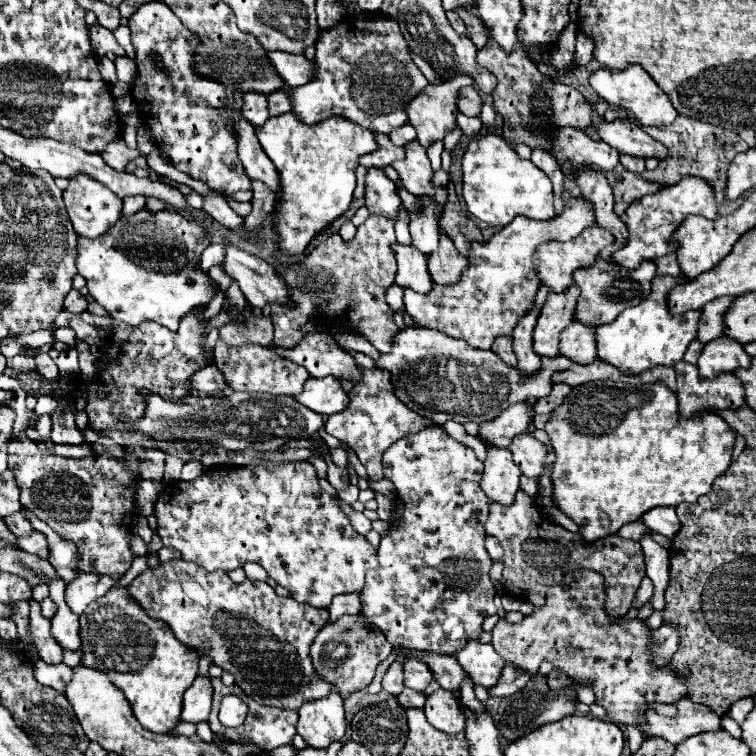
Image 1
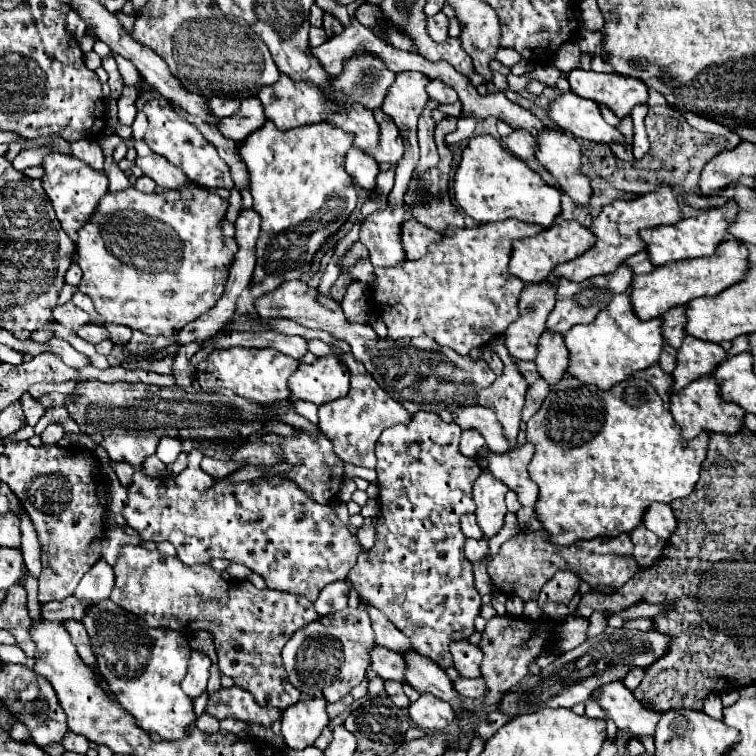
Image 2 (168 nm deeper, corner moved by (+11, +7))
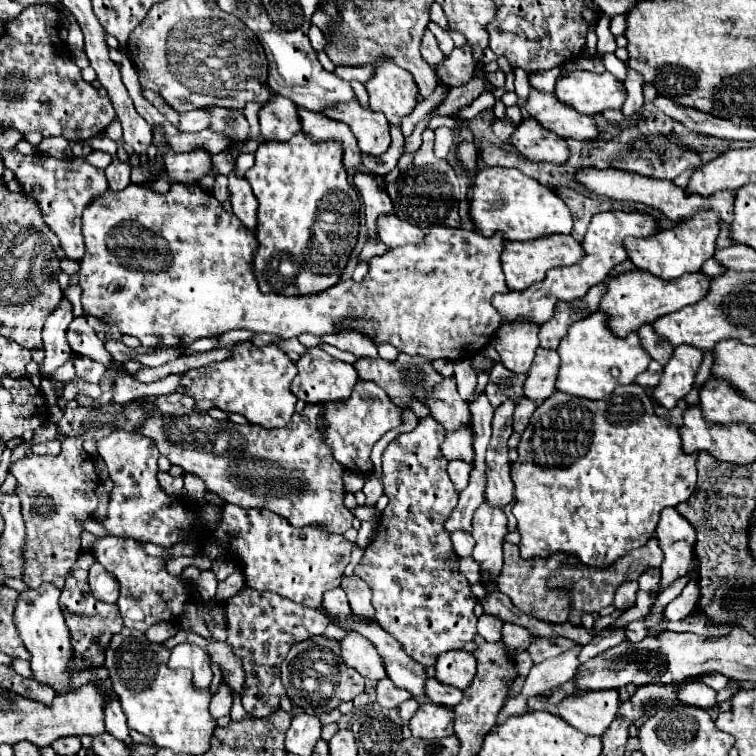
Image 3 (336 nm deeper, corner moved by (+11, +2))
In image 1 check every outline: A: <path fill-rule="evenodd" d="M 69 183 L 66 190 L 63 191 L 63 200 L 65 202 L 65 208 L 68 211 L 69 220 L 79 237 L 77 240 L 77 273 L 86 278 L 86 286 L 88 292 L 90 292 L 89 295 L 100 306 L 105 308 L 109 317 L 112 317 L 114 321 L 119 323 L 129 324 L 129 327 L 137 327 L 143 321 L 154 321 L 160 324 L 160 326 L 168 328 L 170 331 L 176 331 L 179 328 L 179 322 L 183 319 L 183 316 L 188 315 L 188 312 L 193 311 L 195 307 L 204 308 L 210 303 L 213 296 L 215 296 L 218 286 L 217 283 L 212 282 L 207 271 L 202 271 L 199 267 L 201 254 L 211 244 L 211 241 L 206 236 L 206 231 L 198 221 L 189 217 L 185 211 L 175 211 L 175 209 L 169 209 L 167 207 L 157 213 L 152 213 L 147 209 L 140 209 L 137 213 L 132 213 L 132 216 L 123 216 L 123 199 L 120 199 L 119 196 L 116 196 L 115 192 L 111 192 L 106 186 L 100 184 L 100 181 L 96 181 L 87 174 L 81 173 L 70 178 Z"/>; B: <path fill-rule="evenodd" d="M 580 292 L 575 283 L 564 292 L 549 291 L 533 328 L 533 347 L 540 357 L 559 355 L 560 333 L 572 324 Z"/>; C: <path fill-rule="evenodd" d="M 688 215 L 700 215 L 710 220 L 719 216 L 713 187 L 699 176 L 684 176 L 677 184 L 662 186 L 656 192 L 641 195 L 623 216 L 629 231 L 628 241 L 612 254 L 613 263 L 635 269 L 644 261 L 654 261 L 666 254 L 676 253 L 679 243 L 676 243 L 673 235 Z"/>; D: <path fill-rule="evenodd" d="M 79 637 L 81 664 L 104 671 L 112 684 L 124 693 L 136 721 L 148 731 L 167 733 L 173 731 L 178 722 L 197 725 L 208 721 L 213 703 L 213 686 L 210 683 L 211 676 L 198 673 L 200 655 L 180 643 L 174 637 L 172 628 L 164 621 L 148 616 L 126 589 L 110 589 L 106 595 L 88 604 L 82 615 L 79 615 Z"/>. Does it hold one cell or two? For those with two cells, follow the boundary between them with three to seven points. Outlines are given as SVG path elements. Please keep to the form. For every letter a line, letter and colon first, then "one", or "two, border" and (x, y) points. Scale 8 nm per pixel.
A: two, border (122, 214), (99, 236), (95, 238), (78, 236)
B: one
C: one
D: two, border (198, 675), (183, 693), (182, 707), (178, 717), (179, 721)

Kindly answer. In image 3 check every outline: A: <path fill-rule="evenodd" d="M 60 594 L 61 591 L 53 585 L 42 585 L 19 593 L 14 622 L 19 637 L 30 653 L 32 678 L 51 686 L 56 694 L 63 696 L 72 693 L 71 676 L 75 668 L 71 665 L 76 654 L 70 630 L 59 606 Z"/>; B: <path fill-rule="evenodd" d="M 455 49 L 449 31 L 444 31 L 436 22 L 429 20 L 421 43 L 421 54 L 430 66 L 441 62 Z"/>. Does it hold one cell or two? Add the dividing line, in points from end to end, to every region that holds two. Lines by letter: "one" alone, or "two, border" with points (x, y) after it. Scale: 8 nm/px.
A: one
B: two, border (427, 29), (436, 38), (440, 51), (444, 55)

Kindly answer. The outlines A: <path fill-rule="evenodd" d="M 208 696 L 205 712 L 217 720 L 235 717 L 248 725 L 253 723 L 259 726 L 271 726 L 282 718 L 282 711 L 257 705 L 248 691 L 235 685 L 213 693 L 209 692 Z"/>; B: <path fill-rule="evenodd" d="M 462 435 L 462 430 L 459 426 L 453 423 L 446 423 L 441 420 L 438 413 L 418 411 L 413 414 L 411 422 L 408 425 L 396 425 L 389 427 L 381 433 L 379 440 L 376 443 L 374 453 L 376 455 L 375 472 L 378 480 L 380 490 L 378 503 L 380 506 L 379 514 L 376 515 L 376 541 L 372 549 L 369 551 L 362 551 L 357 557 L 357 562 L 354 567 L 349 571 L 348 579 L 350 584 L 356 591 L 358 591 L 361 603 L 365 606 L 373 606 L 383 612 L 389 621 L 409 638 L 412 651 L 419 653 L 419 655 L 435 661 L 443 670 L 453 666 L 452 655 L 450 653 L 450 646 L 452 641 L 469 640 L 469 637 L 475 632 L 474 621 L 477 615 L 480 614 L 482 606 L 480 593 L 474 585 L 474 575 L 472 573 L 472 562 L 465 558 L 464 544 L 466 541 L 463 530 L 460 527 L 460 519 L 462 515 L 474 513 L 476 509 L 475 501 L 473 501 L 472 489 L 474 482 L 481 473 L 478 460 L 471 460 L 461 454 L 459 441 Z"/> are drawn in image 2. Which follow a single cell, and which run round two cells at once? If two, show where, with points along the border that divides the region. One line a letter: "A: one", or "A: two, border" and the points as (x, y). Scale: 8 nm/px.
A: one
B: one

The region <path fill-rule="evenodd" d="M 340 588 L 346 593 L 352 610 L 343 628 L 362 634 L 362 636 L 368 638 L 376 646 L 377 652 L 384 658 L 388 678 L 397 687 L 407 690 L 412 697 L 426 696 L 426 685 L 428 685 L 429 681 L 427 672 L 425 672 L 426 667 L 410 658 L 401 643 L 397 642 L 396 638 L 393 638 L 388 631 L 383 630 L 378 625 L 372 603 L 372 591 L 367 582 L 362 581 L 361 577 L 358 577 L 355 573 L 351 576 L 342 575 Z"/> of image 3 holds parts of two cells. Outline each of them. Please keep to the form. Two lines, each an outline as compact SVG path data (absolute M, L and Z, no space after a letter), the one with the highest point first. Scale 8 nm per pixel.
M355 573L351 576L342 575L340 588L346 593L350 608L355 616L363 619L369 619L369 621L377 623L376 613L372 603L372 591L367 582L362 581L361 577L358 577Z
M353 613L349 614L343 628L362 634L376 646L377 652L384 658L388 678L397 687L407 690L412 697L426 696L429 681L426 667L410 658L401 643L388 631L378 623L359 618Z

